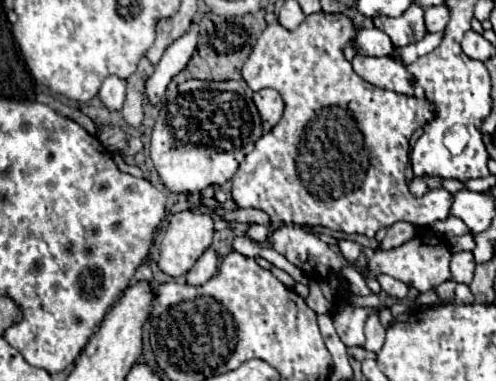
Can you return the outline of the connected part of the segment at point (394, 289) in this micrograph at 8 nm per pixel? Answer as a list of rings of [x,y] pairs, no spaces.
[[[382,274],[382,276],[378,276],[378,282],[380,282],[382,290],[384,290],[386,294],[390,294],[390,296],[396,296],[396,298],[406,298],[406,294],[408,294],[408,286],[406,286],[404,282],[400,282],[400,280],[392,278],[392,276]]]

